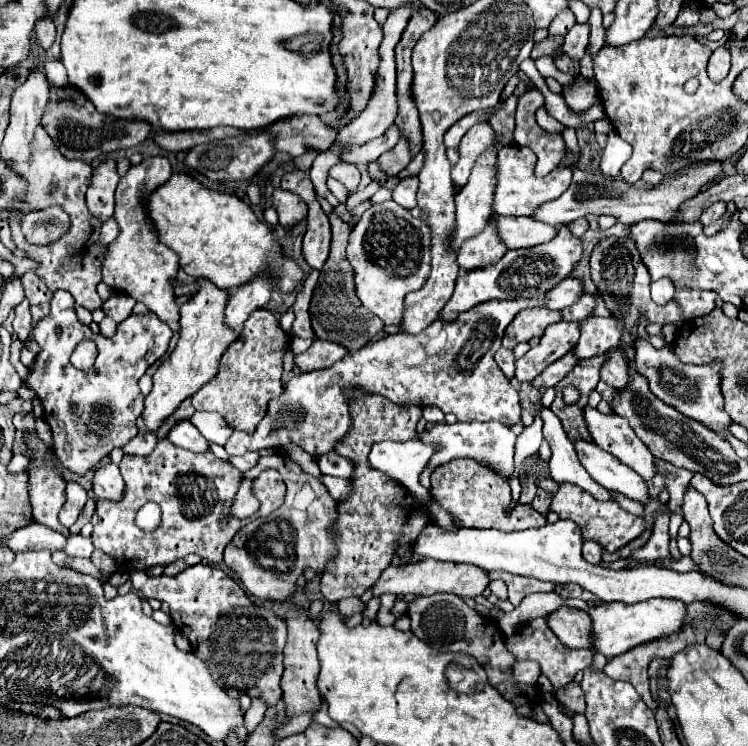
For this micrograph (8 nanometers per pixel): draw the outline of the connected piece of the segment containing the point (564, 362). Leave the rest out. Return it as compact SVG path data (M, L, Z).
M570 352L568 356L564 356L564 358L560 358L560 360L556 360L554 364L550 364L542 374L538 374L530 384L532 384L532 388L536 388L536 390L540 390L540 388L550 388L550 386L556 386L570 370L572 370L572 366L576 364L578 360L576 360L576 356Z

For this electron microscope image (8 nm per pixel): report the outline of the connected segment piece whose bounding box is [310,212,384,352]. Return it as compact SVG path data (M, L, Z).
M330 212L328 218L332 220L332 228L334 228L332 252L328 256L324 270L320 272L320 280L318 280L318 286L312 296L312 304L310 304L312 330L314 330L316 338L336 342L336 344L348 348L350 352L354 352L354 350L362 348L364 344L368 344L374 338L374 334L378 330L382 330L384 324L376 314L370 314L364 306L362 306L362 314L360 314L360 300L356 296L356 286L354 286L354 268L346 260L346 244L348 244L352 226L334 212Z

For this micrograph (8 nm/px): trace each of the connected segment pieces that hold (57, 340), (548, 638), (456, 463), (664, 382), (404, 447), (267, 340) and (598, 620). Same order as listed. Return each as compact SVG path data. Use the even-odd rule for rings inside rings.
M58 290L50 302L50 314L34 328L34 340L42 352L36 356L26 386L36 392L44 406L46 422L52 428L54 450L64 468L84 476L106 458L114 448L122 448L138 434L136 418L142 414L144 396L138 388L140 376L166 354L172 330L160 322L156 314L130 314L116 328L112 338L94 334L80 324L74 312L72 296ZM82 338L90 338L98 346L98 358L90 370L78 370L70 364L70 354Z
M536 618L532 622L526 622L522 624L516 634L512 634L508 640L506 640L506 646L508 650L518 658L518 660L536 660L540 666L542 666L542 674L550 678L550 682L554 684L554 688L562 688L566 686L568 682L574 680L576 672L578 670L584 670L592 664L592 656L594 652L590 650L572 650L568 646L564 646L556 634L552 632L552 628L548 626L546 618Z
M468 458L450 460L438 466L432 472L430 492L432 492L432 498L442 508L446 508L452 516L456 516L466 528L488 526L488 528L498 528L502 532L514 532L514 530L524 530L532 526L542 526L542 522L546 522L536 510L532 510L530 506L520 506L520 504L516 504L512 514L508 516L504 512L504 508L511 503L512 499L508 479Z
M638 338L636 340L636 368L640 370L640 374L644 374L644 378L648 378L652 394L656 394L662 402L676 408L684 416L698 420L706 428L716 430L722 436L730 434L728 428L732 424L732 418L726 414L724 398L720 394L720 376L718 376L720 366L684 364L676 358L676 354L670 346L656 350L644 338Z
M416 438L408 442L386 440L374 444L368 458L372 468L400 480L400 484L404 484L418 498L418 502L426 504L430 500L430 492L420 484L418 478L436 452L438 446L424 444Z
M254 310L244 322L244 334L224 352L220 360L220 372L192 396L196 410L218 412L228 418L234 430L252 432L264 418L268 400L282 392L282 358L288 348L288 334L280 328L278 316L270 310Z
M656 598L648 602L638 602L632 606L624 602L608 602L608 604L588 608L588 612L592 616L592 626L594 626L594 636L592 636L594 650L604 654L606 658L614 658L644 642L654 642L658 638L678 634L684 626L686 606L680 600Z

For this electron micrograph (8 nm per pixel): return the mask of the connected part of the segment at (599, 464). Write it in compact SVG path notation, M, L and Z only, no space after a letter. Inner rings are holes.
M576 442L574 444L578 458L586 472L606 490L624 494L640 504L650 502L650 492L646 482L632 468L624 466L620 460L612 458L612 454L600 450L594 442Z

